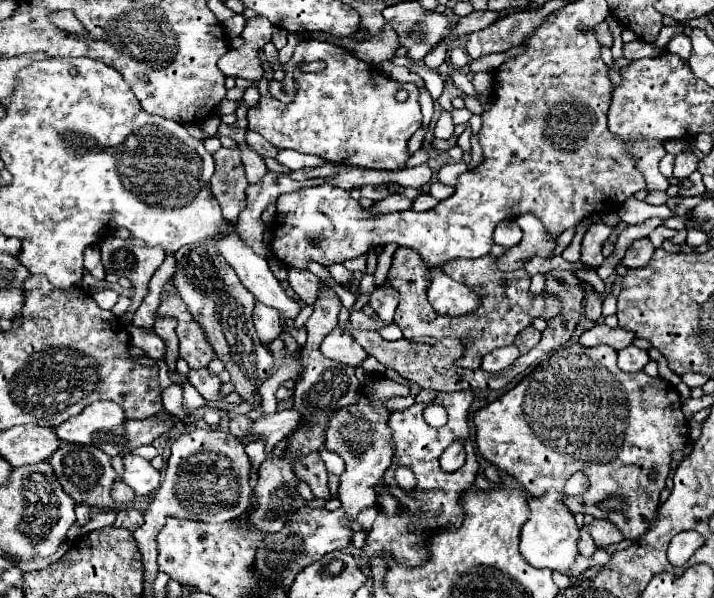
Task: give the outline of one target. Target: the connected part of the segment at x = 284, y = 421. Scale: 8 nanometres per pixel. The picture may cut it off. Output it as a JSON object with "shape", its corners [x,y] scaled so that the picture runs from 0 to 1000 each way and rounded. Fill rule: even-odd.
{"shape":[[[399,684],[380,694],[366,694],[353,711],[353,729],[345,734],[349,739],[363,736],[363,727],[373,732],[373,768],[381,759],[381,753],[394,736],[405,731],[416,714],[422,711],[422,694],[413,684]]]}

